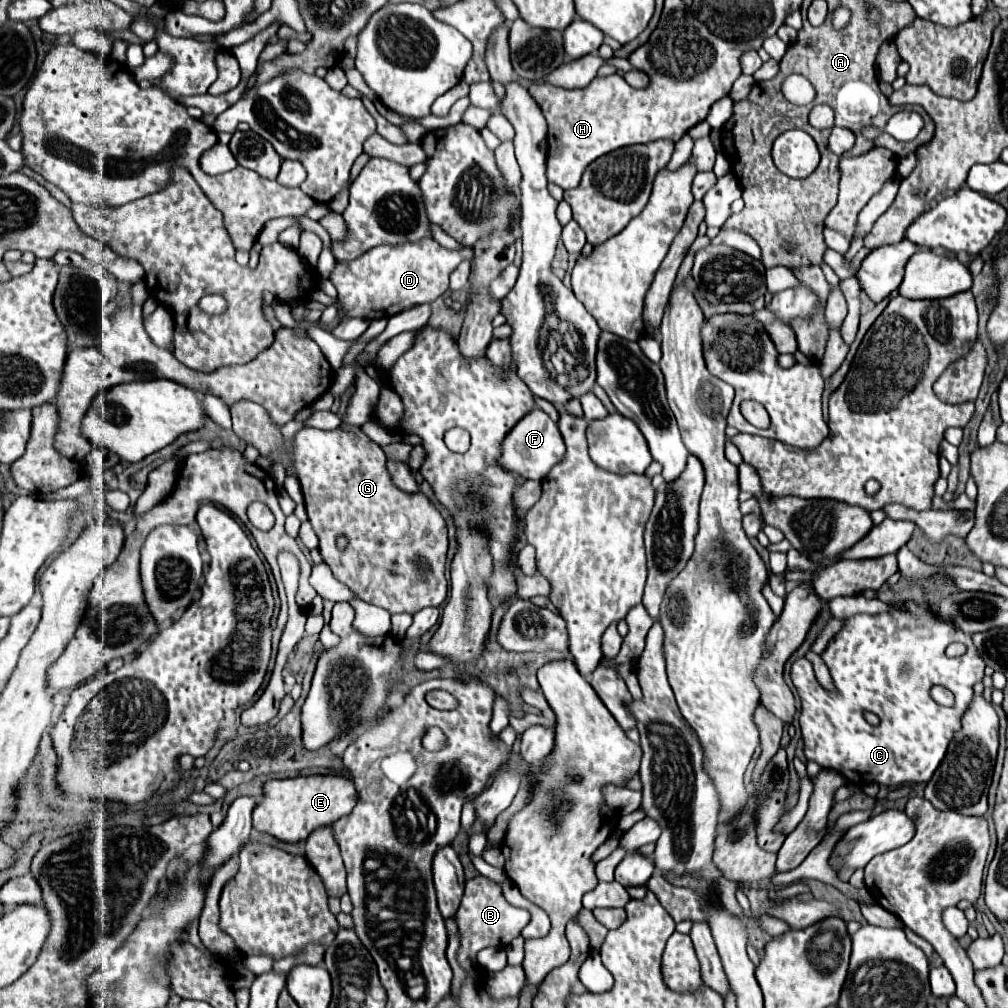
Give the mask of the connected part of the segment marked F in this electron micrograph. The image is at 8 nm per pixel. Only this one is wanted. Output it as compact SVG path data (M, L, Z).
M536 407L524 419L520 419L518 425L504 439L500 463L504 465L504 469L514 471L524 479L544 479L562 457L564 457L564 439L560 435L558 425L542 409Z

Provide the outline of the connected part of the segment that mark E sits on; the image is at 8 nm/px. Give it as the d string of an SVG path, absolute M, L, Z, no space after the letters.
M310 775L282 781L268 781L264 785L264 799L252 813L252 827L258 833L272 835L284 843L306 841L318 827L328 827L340 817L348 815L356 805L354 783L346 777L332 775Z

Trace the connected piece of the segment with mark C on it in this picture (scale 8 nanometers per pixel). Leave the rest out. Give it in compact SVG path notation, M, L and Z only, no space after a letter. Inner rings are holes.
M910 599L898 611L882 615L858 613L858 617L848 617L842 623L842 629L830 639L824 653L820 653L822 661L830 669L838 693L828 693L818 685L810 661L798 659L792 663L790 679L802 701L800 729L806 759L816 761L824 769L838 771L848 783L862 787L868 783L886 787L904 783L928 783L932 773L944 759L954 731L960 729L960 719L972 699L974 683L982 681L984 677L986 665L978 655L978 649L972 645L972 637L968 633L962 633L962 629L954 629L950 621L942 621L942 617L938 617L938 611L934 611L932 607L918 605ZM954 641L964 643L968 651L962 657L950 659L944 655L944 649ZM934 685L942 685L954 693L952 707L942 707L932 701L930 689ZM864 711L876 713L880 717L880 725L872 727L870 723L866 723L862 715Z

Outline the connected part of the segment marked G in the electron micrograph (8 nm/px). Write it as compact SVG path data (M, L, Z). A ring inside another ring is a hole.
M340 425L332 431L322 431L322 429L314 429L314 427L302 427L298 433L296 433L296 443L294 443L294 467L296 467L296 473L298 473L298 479L300 479L300 485L302 485L302 493L304 493L304 503L306 503L306 511L308 511L308 521L312 523L318 539L320 539L320 545L318 545L318 551L322 555L322 561L330 567L334 579L338 579L340 583L344 583L358 599L366 601L366 603L372 603L372 605L378 605L382 609L386 609L390 615L394 613L416 613L424 607L438 607L444 599L446 599L446 579L444 579L444 563L446 563L446 549L448 549L448 535L446 535L446 525L444 525L444 519L442 515L438 513L438 509L422 495L422 493L414 493L414 495L408 495L408 493L402 493L398 491L398 487L394 487L388 471L386 471L386 457L384 457L384 451L380 449L380 445L376 445L372 439L368 439L360 427L354 427L354 425ZM338 535L344 535L350 545L346 551L340 551L334 543L336 543L336 537Z

